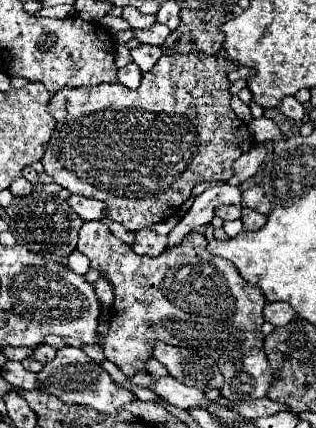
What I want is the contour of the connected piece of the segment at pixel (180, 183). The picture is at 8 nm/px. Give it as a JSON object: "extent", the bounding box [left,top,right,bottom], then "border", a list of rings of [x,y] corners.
{"extent":[44,53,252,231],"border":[[[164,53],[156,67],[142,75],[142,83],[134,91],[120,83],[60,89],[50,101],[50,113],[56,117],[56,137],[44,153],[46,173],[70,193],[104,201],[108,205],[106,217],[122,223],[128,231],[140,231],[178,215],[196,185],[230,179],[234,161],[252,149],[246,123],[230,107],[228,73],[236,69],[238,65],[224,55]]]}

